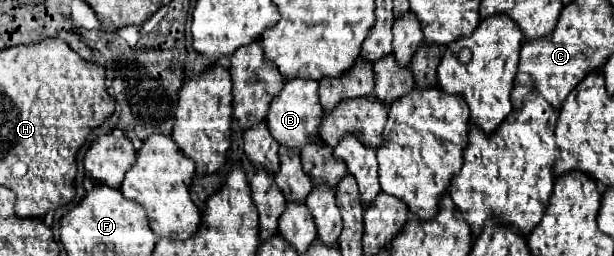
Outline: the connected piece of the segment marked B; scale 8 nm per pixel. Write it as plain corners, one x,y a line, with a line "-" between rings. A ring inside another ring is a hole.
285,79
281,93
269,105
269,115
267,115
269,131
279,143
299,151
309,141
309,137
319,133
323,109
319,103
317,89
319,89
319,83
315,79

